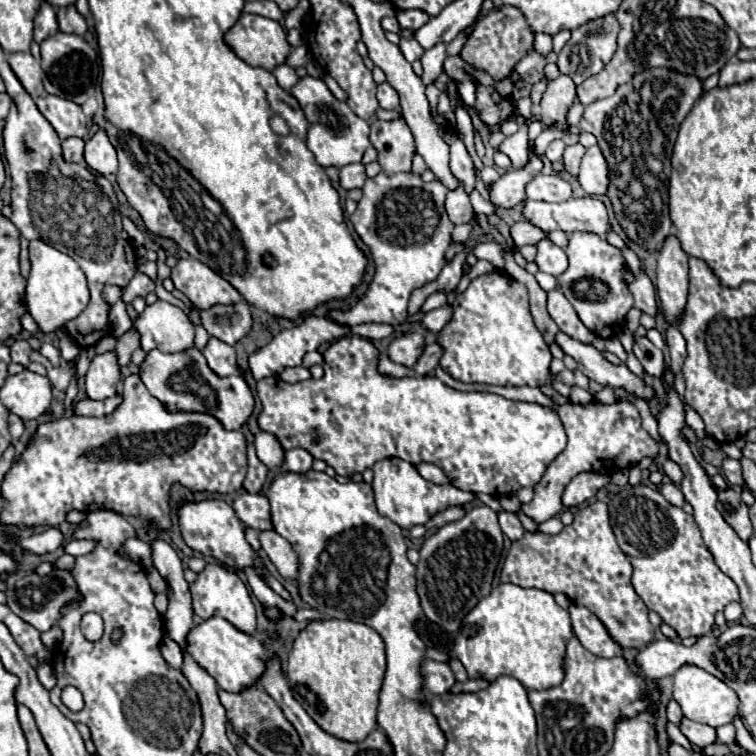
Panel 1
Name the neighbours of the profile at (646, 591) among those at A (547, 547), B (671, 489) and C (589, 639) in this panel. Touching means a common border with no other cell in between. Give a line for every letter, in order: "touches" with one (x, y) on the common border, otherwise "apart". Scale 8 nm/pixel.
A: touches (627, 557)
B: touches (668, 500)
C: apart

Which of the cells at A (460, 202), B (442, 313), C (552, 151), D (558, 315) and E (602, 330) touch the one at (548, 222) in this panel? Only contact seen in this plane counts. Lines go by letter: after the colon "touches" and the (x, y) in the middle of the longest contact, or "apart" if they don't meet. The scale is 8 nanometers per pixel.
A: apart
B: apart
C: apart
D: apart
E: touches (588, 232)

